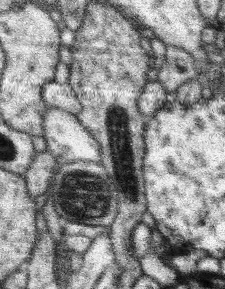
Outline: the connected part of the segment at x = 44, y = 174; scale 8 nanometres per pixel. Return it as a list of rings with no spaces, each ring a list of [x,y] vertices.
[[[46,150],[39,152],[31,162],[30,168],[23,174],[26,188],[31,198],[42,194],[50,194],[52,176],[57,169],[56,158]]]

